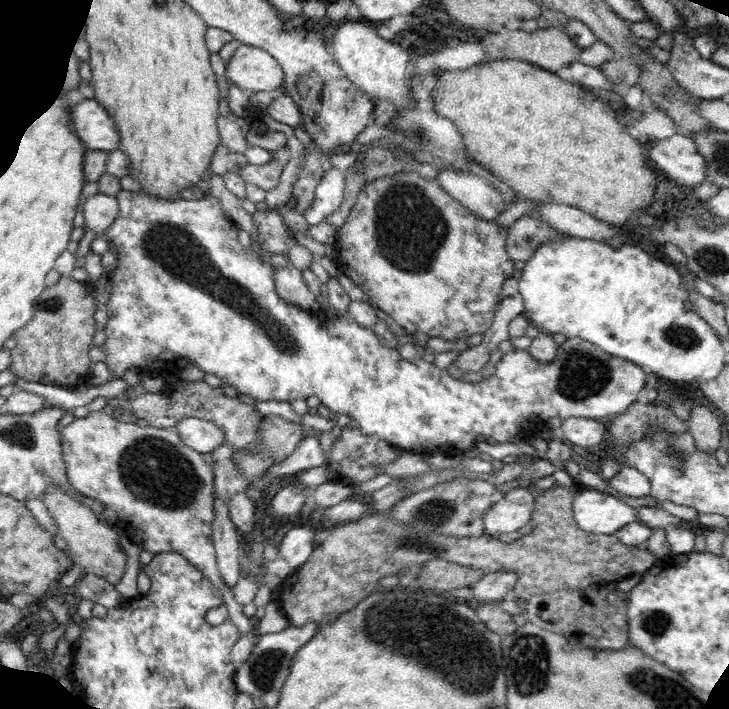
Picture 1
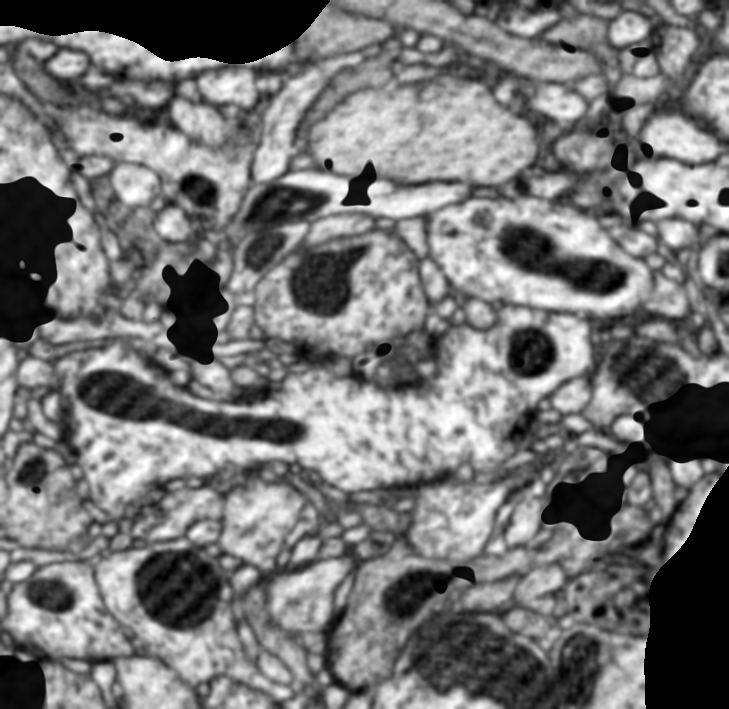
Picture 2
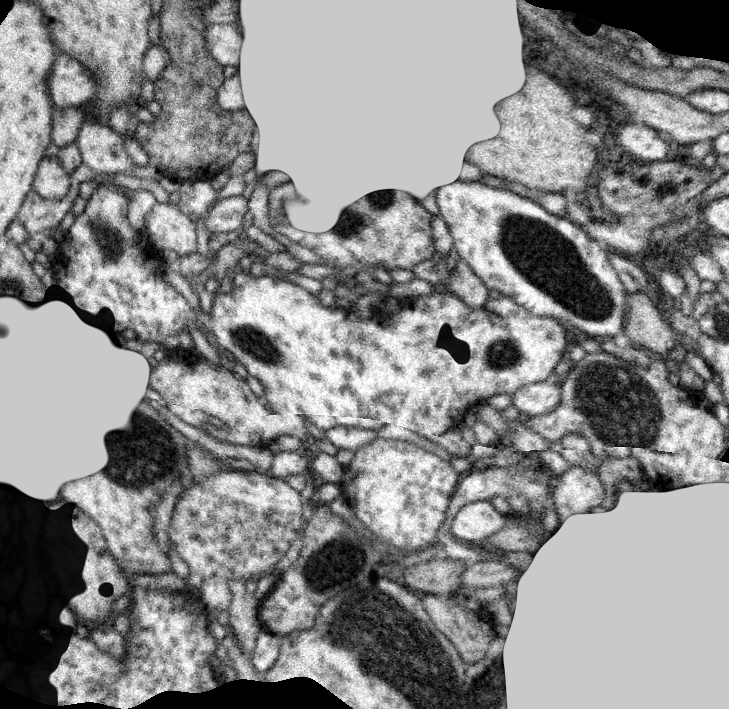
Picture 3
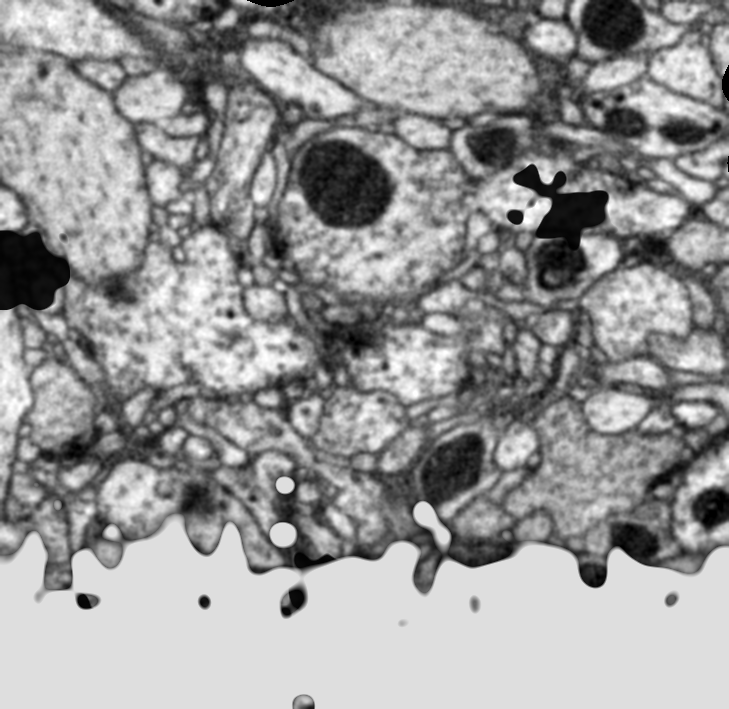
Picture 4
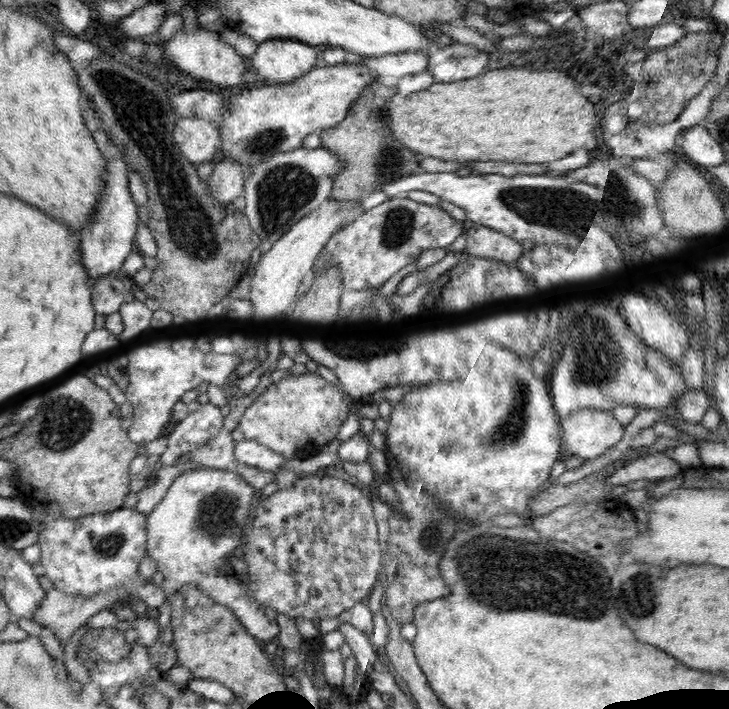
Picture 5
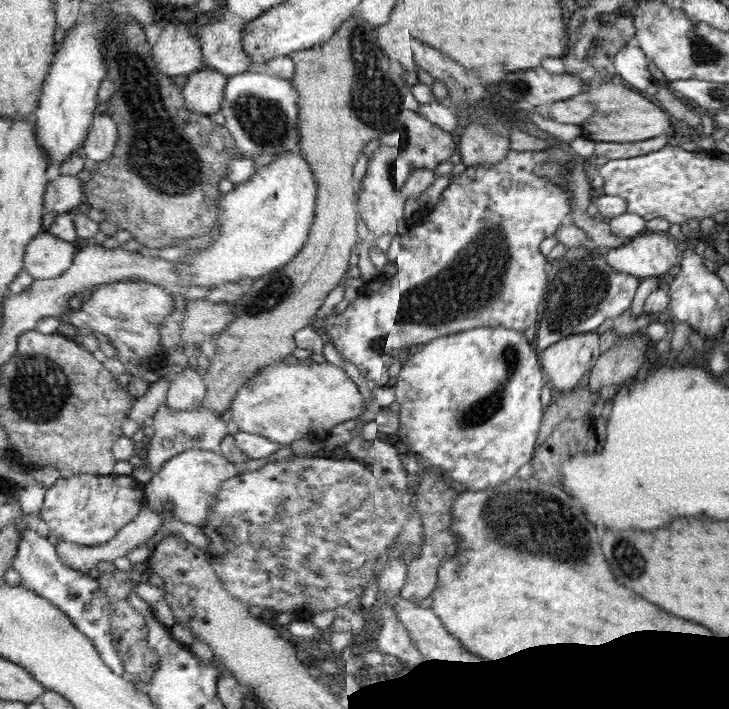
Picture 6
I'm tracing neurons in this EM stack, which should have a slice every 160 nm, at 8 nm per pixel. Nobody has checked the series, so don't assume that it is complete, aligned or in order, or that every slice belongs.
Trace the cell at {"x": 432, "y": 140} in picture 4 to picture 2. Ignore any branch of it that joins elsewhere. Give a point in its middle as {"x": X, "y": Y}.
{"x": 328, "y": 228}

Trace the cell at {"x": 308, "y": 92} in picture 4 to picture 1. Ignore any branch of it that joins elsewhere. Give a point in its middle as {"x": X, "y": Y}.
{"x": 378, "y": 67}

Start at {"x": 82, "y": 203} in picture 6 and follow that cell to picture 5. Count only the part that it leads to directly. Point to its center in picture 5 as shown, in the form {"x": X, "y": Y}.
{"x": 108, "y": 293}

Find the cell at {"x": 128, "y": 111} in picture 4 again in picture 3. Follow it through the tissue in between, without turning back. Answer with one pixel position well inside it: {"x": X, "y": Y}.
{"x": 226, "y": 45}

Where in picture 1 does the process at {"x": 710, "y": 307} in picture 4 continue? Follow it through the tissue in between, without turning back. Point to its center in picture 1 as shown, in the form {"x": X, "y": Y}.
{"x": 707, "y": 432}

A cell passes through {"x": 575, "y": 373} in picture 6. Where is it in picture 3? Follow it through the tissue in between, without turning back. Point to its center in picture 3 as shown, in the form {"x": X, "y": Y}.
{"x": 475, "y": 522}

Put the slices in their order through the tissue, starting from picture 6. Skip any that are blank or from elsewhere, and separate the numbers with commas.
6, 5, 3, 2, 1, 4

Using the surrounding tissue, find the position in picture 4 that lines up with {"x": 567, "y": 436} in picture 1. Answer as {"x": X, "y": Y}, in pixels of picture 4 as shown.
{"x": 559, "y": 333}

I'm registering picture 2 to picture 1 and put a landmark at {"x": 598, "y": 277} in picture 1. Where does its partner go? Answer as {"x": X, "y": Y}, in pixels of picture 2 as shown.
{"x": 507, "y": 236}

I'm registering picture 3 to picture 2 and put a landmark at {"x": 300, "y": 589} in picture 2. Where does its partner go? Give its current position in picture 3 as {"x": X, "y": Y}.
{"x": 264, "y": 505}

